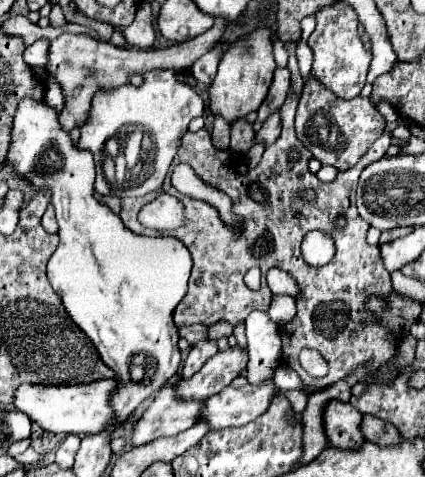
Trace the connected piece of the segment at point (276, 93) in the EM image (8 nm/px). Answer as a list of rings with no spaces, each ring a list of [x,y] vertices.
[[[276,68],[273,82],[268,90],[268,96],[266,96],[264,104],[258,108],[258,120],[254,122],[254,130],[260,130],[262,122],[284,104],[288,88],[290,88],[290,72],[288,72],[288,68]]]

